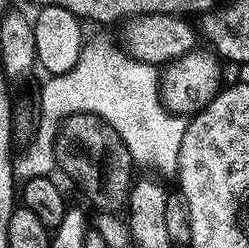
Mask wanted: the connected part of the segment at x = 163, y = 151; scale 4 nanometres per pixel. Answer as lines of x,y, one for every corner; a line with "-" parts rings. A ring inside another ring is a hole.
88,39
80,50
76,65
67,73
46,77
39,92
39,125
30,137
31,152
19,160
16,181
51,176
57,168
55,139
66,120
76,116
93,116
104,120
121,138
136,165
153,168
162,177
174,177
179,170
181,140
185,138
188,117
173,113
160,96
160,69
146,64
111,40

